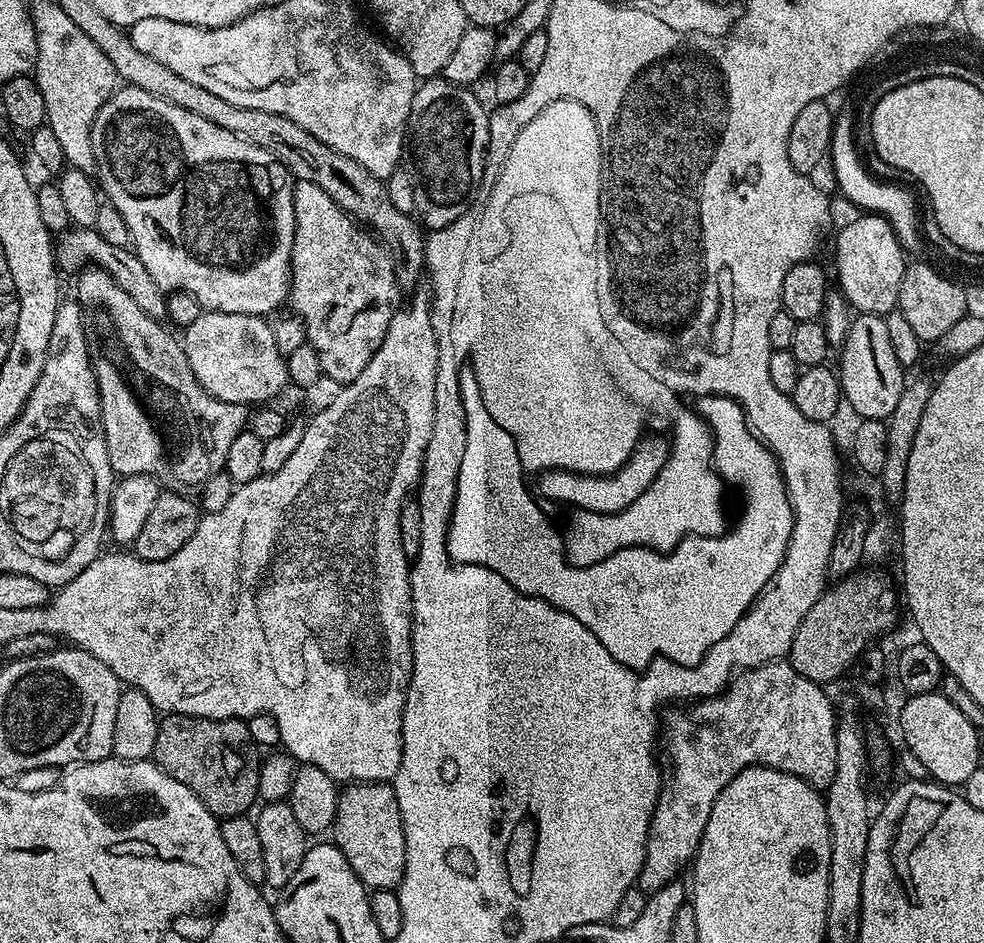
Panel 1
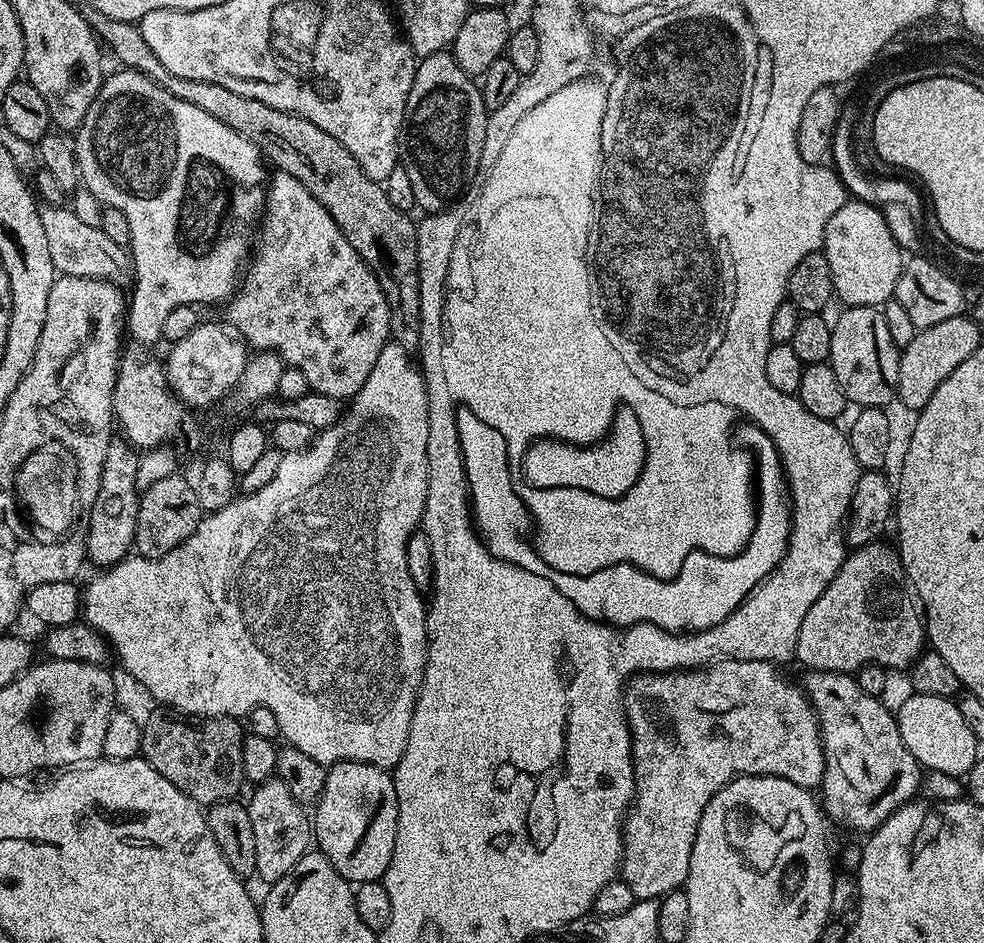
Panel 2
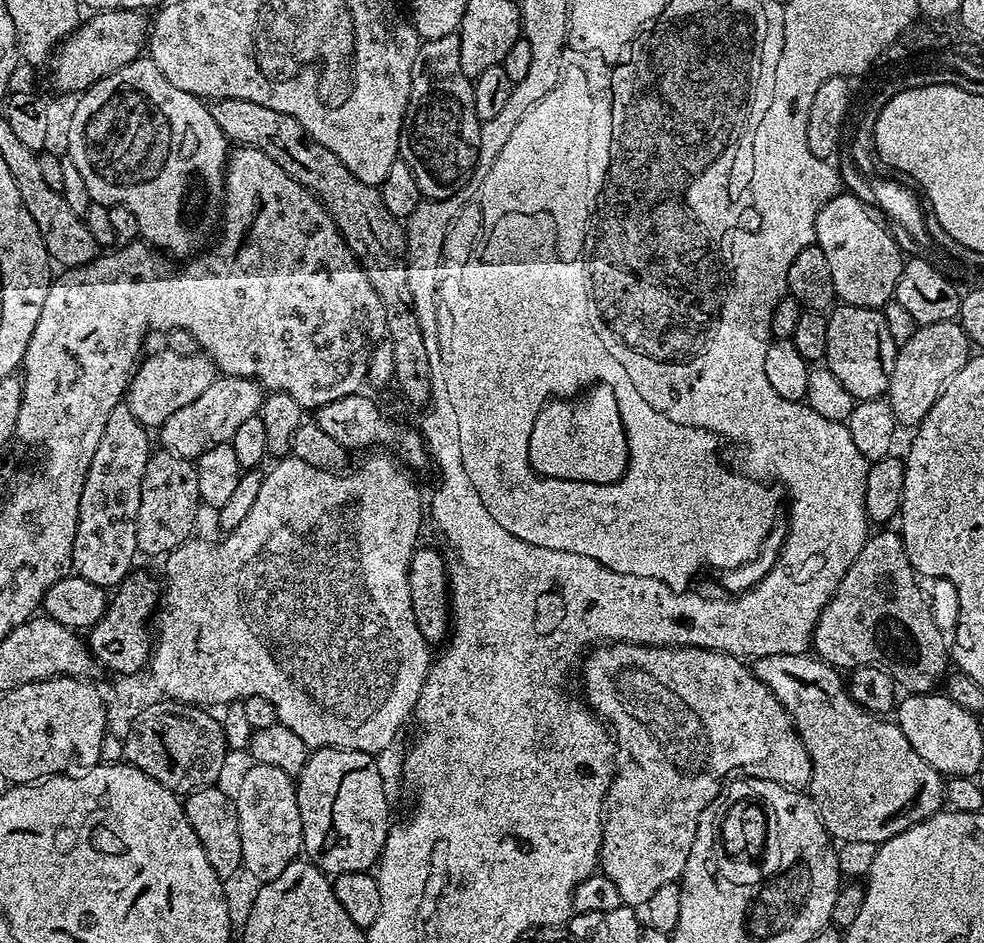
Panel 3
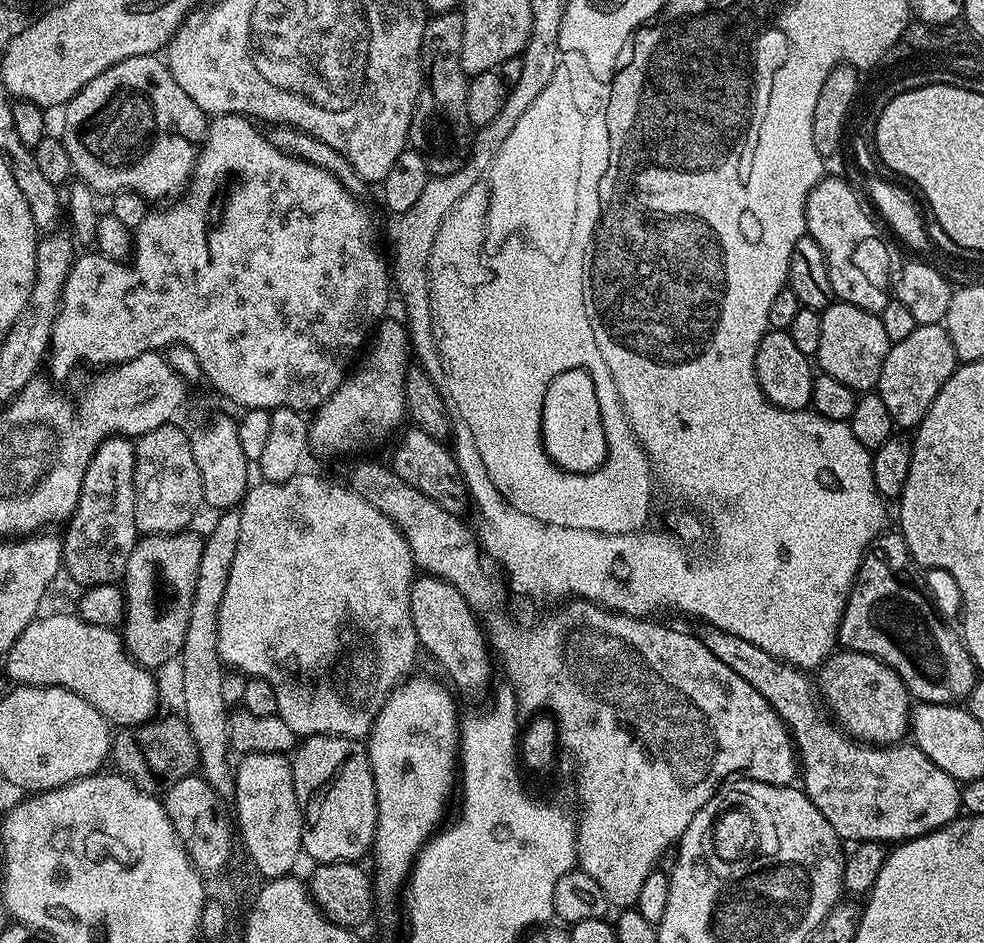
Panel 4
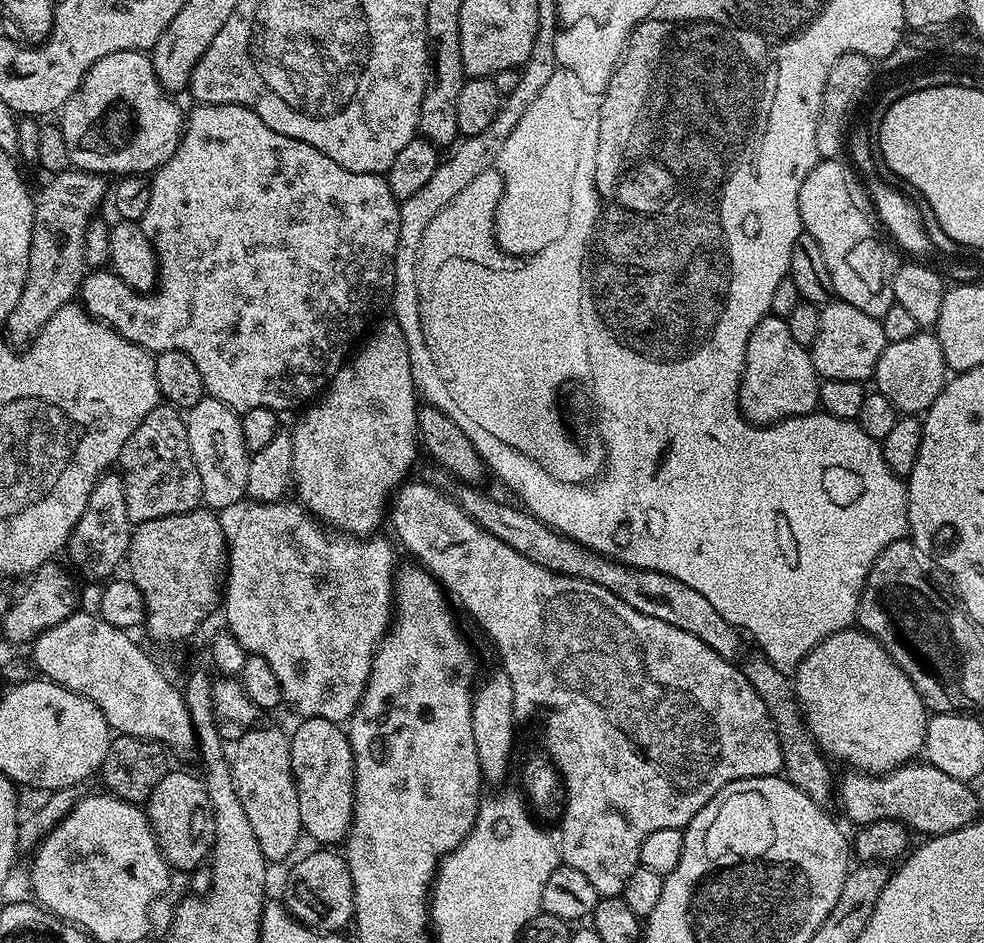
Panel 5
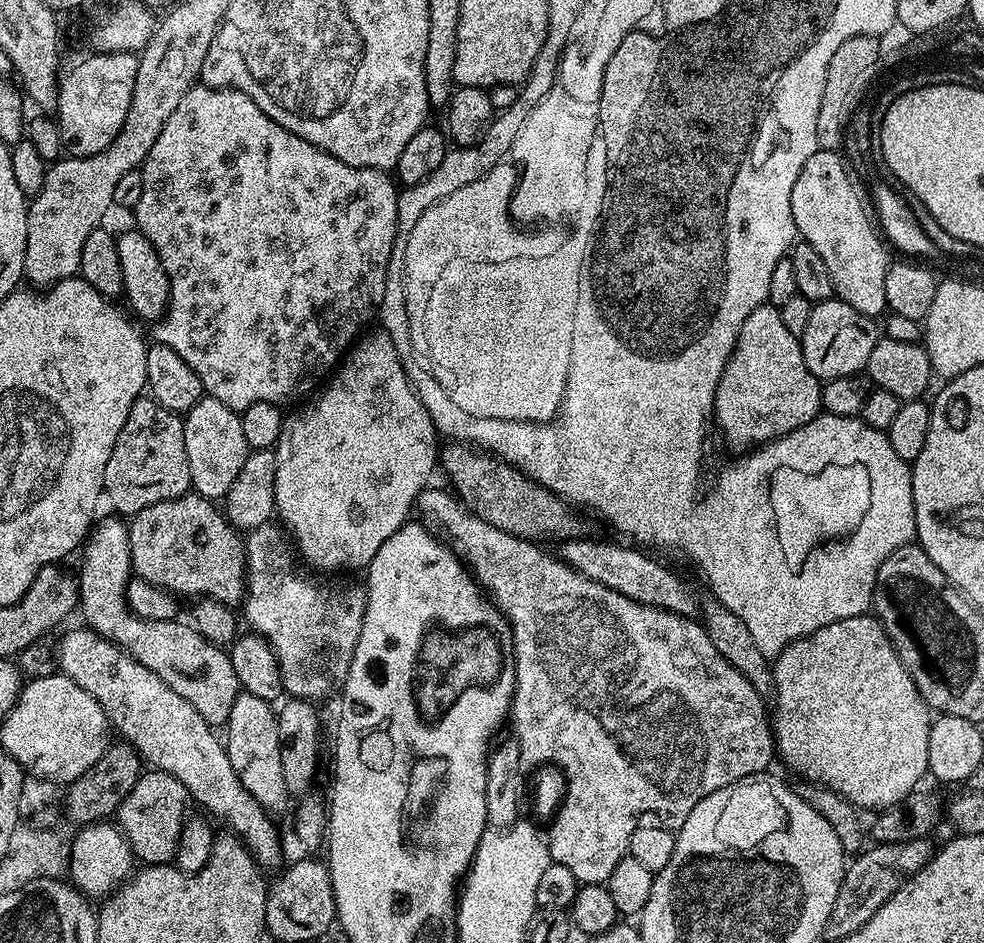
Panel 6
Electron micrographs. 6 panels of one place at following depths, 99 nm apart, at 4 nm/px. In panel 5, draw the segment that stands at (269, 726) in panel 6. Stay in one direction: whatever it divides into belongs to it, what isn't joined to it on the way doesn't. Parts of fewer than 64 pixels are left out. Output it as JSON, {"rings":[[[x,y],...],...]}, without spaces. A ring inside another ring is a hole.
{"rings":[[[264,727],[252,728],[241,740],[235,741],[233,748],[236,749],[231,749],[230,763],[236,793],[242,802],[242,810],[246,810],[246,818],[250,818],[250,826],[258,838],[258,846],[262,846],[265,860],[275,862],[286,859],[295,850],[296,843],[302,837],[302,814],[298,810],[298,790],[290,766],[289,733],[280,728]]]}

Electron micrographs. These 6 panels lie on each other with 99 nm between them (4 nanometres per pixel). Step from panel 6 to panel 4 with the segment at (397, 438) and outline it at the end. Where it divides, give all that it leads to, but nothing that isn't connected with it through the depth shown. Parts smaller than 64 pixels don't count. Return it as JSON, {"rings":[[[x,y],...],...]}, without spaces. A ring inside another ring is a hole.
{"rings":[[[385,318],[380,321],[348,379],[322,407],[315,409],[308,430],[308,439],[315,447],[317,444],[328,452],[348,452],[363,440],[380,440],[390,435],[400,423],[405,423],[410,341],[407,327],[397,320]]]}

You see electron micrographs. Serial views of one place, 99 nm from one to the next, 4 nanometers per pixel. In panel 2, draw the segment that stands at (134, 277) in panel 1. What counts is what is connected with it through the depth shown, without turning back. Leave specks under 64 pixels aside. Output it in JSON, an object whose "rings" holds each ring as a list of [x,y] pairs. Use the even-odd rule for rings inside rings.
{"rings":[[[41,203],[39,205],[42,231],[46,234],[46,246],[50,249],[50,262],[56,267],[61,276],[77,276],[78,278],[94,278],[108,280],[111,284],[127,285],[134,276],[132,257],[118,242],[106,238],[102,230],[94,226],[86,226],[86,222],[78,222],[78,214],[74,214],[71,207]]]}

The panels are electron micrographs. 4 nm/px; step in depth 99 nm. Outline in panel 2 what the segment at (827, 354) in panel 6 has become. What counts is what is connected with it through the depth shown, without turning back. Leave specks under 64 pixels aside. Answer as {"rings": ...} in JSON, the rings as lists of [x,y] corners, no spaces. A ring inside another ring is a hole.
{"rings":[[[848,306],[843,311],[837,320],[831,321],[832,337],[827,363],[832,365],[834,374],[838,374],[838,383],[842,386],[849,405],[857,409],[887,409],[888,403],[897,399],[901,349],[894,346],[894,338],[890,338],[886,318],[879,307]]]}

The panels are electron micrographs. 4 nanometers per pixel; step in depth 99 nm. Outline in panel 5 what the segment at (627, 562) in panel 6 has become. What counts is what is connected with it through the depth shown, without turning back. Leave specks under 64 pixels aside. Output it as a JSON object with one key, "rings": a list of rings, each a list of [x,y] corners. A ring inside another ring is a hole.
{"rings":[[[456,482],[453,485],[450,495],[456,505],[470,519],[478,522],[482,530],[506,542],[506,546],[530,558],[530,562],[538,562],[538,566],[556,572],[560,576],[573,576],[610,590],[610,594],[622,598],[622,602],[634,606],[634,610],[650,614],[650,618],[658,618],[661,622],[670,622],[670,626],[678,626],[678,630],[686,630],[686,634],[694,634],[698,642],[706,642],[706,646],[710,646],[710,650],[714,650],[714,654],[718,654],[724,660],[732,662],[737,659],[736,655],[737,657],[741,655],[741,633],[730,622],[726,622],[726,618],[722,618],[722,614],[718,614],[718,610],[714,610],[714,606],[710,606],[710,602],[706,602],[706,598],[702,598],[698,590],[690,590],[690,586],[661,572],[632,568],[628,564],[620,564],[617,560],[598,554],[582,546],[578,541],[571,540],[569,536],[546,527],[523,507],[515,503],[503,504],[502,501],[487,496],[482,490],[483,487],[463,482]]]}

